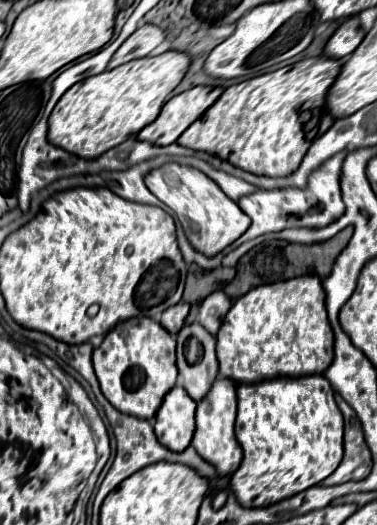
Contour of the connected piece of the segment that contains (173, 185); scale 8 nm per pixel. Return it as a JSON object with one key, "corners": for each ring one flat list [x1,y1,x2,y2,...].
{"corners":[[167,162,145,176,145,186,177,214,189,242,205,256,219,254,249,228,249,216,207,174,193,166]]}

